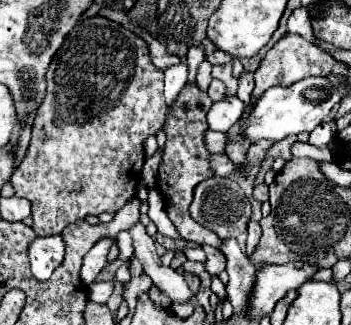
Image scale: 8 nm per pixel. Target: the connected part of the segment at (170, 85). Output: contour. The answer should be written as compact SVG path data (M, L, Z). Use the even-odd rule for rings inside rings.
M177 64L177 66L169 66L167 70L163 70L165 74L165 100L167 100L167 112L171 112L171 106L177 98L177 92L185 86L187 82L187 64Z

